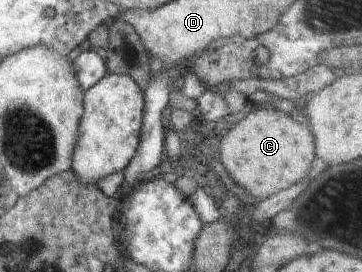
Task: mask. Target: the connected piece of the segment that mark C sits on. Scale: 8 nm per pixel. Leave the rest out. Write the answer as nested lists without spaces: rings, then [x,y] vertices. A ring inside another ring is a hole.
[[[253,109],[220,139],[220,160],[232,180],[254,196],[268,196],[302,180],[314,162],[314,140],[302,126],[284,111]]]

